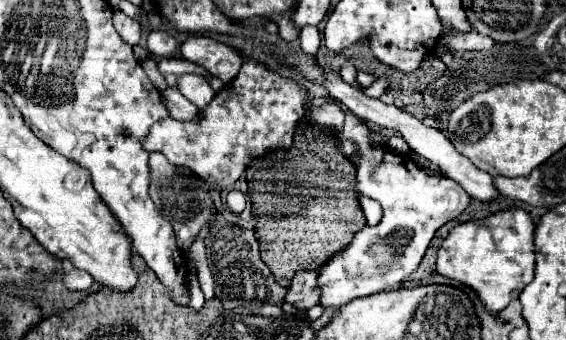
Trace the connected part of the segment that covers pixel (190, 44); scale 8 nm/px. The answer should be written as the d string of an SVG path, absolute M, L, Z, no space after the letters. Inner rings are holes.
M194 35L186 39L180 45L180 53L184 59L202 65L206 71L210 71L214 77L218 77L224 83L230 83L238 75L238 69L244 63L242 51L234 49L224 41L204 35Z

